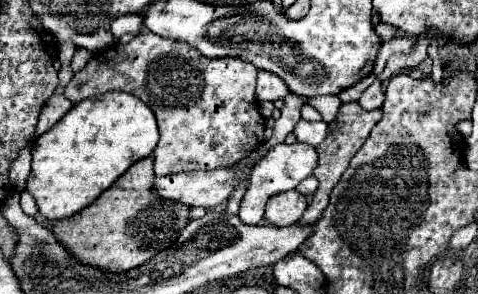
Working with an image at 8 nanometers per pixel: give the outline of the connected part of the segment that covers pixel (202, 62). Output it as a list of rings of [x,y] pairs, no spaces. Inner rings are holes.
[[[141,30],[141,34],[129,44],[115,44],[109,52],[95,54],[83,70],[79,70],[71,82],[65,86],[65,96],[79,104],[85,98],[99,96],[103,92],[127,92],[145,102],[159,124],[159,144],[153,152],[155,174],[169,176],[177,172],[191,170],[213,170],[221,166],[231,166],[233,162],[249,156],[265,140],[265,118],[259,112],[259,102],[255,98],[257,68],[239,58],[217,58],[209,60],[199,50],[185,46],[183,42],[165,40],[151,30]]]

